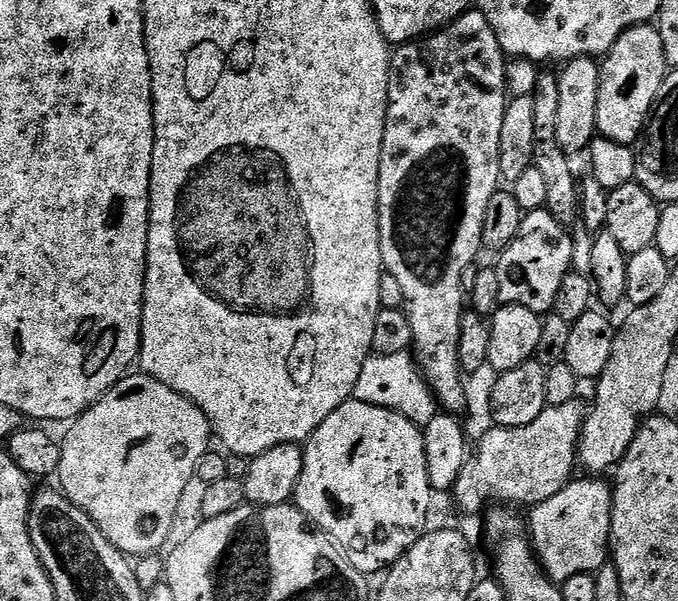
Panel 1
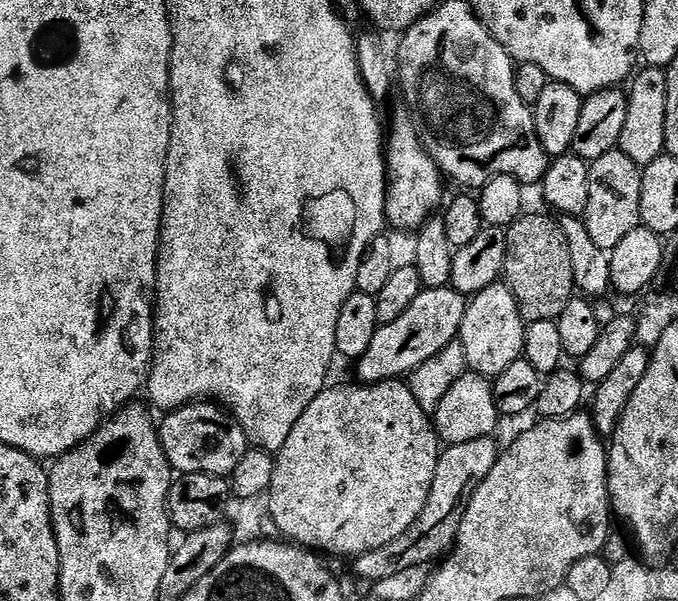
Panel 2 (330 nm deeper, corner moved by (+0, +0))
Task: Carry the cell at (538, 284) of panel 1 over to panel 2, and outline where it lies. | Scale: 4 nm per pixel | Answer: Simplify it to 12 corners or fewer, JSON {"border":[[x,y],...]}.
{"border":[[427,288],[355,361],[360,384],[407,377],[460,335],[469,297]]}

